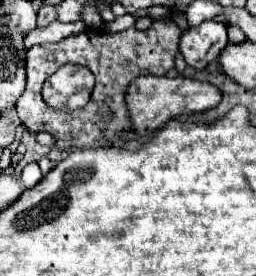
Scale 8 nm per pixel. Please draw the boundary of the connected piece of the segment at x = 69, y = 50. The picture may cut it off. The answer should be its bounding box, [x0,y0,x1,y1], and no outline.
[17,20,181,152]

